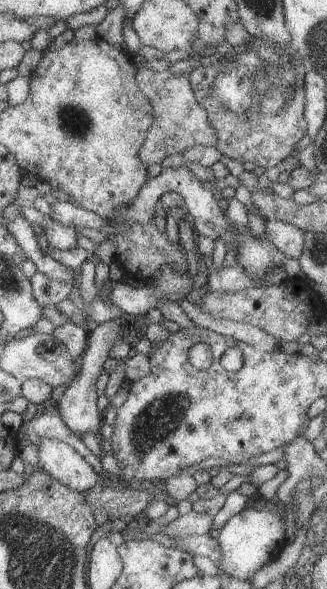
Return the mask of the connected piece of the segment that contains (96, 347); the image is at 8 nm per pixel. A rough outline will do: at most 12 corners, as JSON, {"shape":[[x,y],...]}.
{"shape":[[120,319],[94,324],[78,374],[55,404],[78,437],[99,436],[104,413],[96,406]]}

